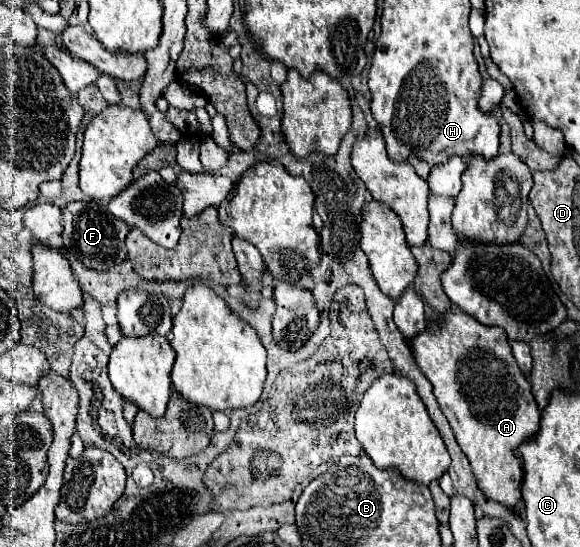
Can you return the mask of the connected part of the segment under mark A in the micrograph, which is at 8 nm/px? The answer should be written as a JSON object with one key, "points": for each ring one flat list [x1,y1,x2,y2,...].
{"points":[[454,310,446,314,446,318,440,318,440,322,430,322,428,328,412,340,412,352,420,370,432,382,434,396,444,416,448,418,462,452,470,460,472,474,478,482,478,488,490,500,500,502,508,506,510,510,514,510,522,498,520,494,522,466,520,466,516,450,518,446,522,446,524,442,528,442,530,438,538,434,540,410,530,392,530,382,526,380,526,376,518,370,518,364,514,362,506,332,498,326,484,326,478,320,470,318,468,314]]}

